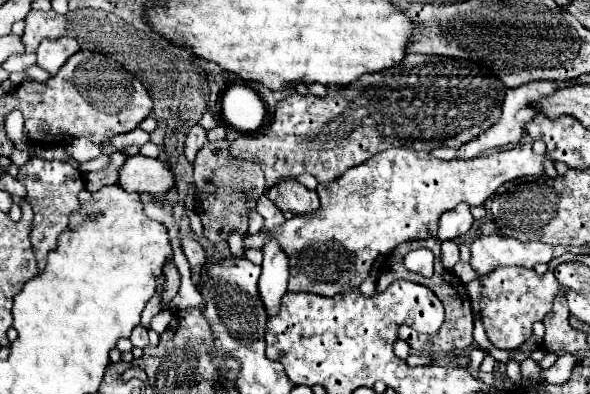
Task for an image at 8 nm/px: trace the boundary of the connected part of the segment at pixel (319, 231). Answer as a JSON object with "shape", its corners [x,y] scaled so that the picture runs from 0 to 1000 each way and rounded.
{"shape":[[[885,363],[868,378],[834,378],[814,398],[800,404],[763,404],[749,409],[732,398],[725,383],[698,383],[688,373],[664,373],[637,398],[617,409],[614,419],[590,429],[573,459],[556,470],[542,464],[536,490],[542,500],[542,530],[525,546],[498,546],[481,571],[461,581],[454,596],[468,602],[492,657],[492,739],[522,739],[549,754],[566,754],[583,739],[607,734],[624,703],[631,668],[641,647],[658,647],[664,632],[685,612],[725,607],[739,596],[742,556],[753,536],[769,530],[776,515],[793,515],[797,525],[820,520],[820,510],[854,464],[922,439],[925,393],[908,393],[902,363]]]}

